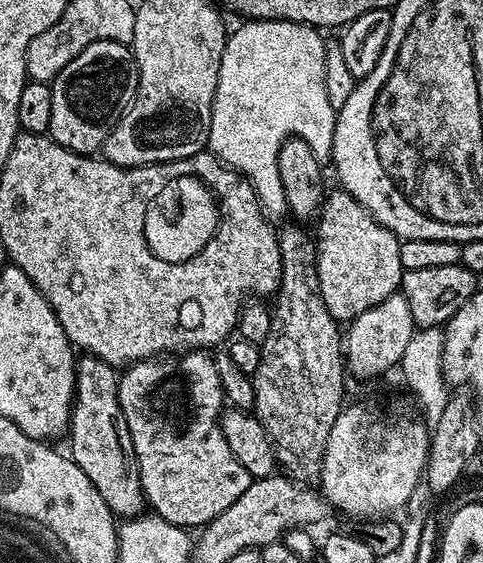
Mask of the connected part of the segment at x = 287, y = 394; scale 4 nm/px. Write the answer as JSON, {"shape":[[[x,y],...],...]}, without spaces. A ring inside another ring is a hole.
{"shape":[[[290,220],[283,230],[277,231],[282,257],[282,279],[270,310],[270,335],[260,345],[260,364],[252,376],[252,412],[268,432],[281,473],[293,482],[310,484],[322,473],[328,432],[332,432],[332,424],[336,424],[336,416],[344,408],[342,381],[348,378],[348,374],[344,369],[343,331],[340,323],[328,312],[326,301],[322,298],[322,289],[318,286],[315,239],[311,235],[309,238],[297,225],[301,226],[297,221]]]}

